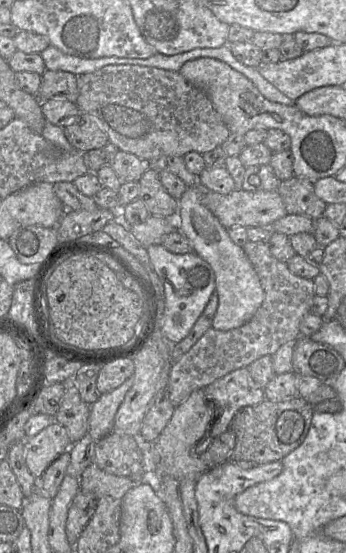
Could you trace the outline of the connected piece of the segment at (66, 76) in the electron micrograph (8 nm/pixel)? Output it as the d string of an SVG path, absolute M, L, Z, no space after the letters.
M45 70L36 96L40 101L59 99L76 104L79 96L78 76L65 71Z

